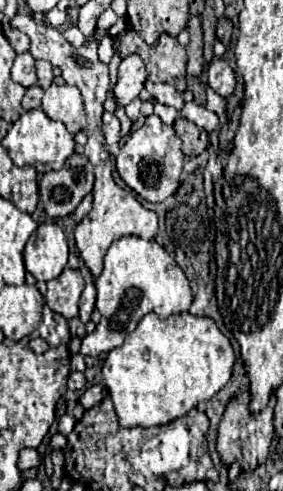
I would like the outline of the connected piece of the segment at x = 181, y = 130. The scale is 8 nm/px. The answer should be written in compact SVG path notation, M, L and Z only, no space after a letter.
M178 117L174 123L174 131L176 135L182 139L182 153L184 155L200 155L206 145L208 145L208 133L200 127L196 127L194 123L190 123L188 119Z

